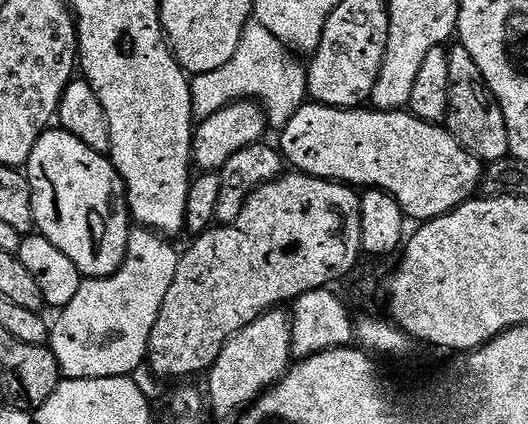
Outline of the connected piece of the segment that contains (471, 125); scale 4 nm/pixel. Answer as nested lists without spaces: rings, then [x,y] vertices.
[[[460,45],[448,48],[451,65],[451,85],[449,86],[449,108],[445,114],[444,126],[453,134],[455,141],[463,145],[482,164],[497,163],[510,154],[509,130],[503,117],[503,109],[491,93],[483,73],[479,73],[479,65],[475,65],[475,57],[467,53]]]

